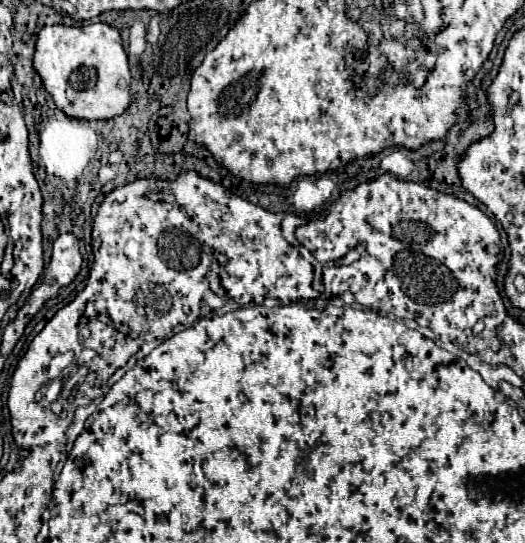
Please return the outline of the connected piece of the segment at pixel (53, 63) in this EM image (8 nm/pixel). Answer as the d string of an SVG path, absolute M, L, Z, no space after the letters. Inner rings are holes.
M94 23L86 27L66 27L66 25L48 25L38 33L34 69L42 77L44 89L52 95L56 107L74 119L112 119L122 115L130 103L130 69L128 55L120 31L106 23Z

